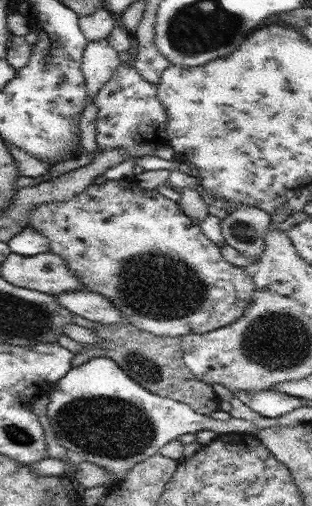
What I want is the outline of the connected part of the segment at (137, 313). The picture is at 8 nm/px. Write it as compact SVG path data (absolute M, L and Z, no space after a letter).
M135 177L119 179L119 181L105 181L101 185L89 185L79 195L75 195L67 201L61 201L61 203L57 203L57 201L41 203L31 211L29 227L39 231L43 237L49 239L49 251L63 257L63 261L69 265L69 271L83 283L85 291L91 291L91 293L105 297L115 309L119 309L119 313L123 317L127 317L129 325L135 325L137 329L143 329L147 333L153 333L153 335L159 335L159 337L185 337L189 333L209 333L213 329L221 329L221 327L235 323L239 317L243 317L243 311L247 311L247 305L251 305L251 295L253 295L253 289L255 289L251 269L243 269L243 267L237 267L237 265L225 261L223 255L221 255L221 247L207 241L207 237L201 233L201 227L191 223L191 219L181 211L177 201L165 199L163 195L159 195L155 191L141 189L137 185Z

